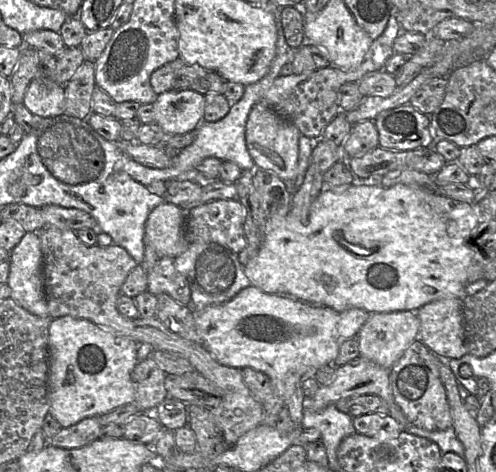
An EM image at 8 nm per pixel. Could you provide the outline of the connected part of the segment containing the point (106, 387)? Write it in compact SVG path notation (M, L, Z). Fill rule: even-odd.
M72 316L49 323L49 413L61 427L72 426L89 417L100 417L135 399L132 372L137 364L138 343L116 336L91 321Z

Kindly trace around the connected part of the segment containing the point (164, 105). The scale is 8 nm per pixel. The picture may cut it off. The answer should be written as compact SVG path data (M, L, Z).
M192 89L159 94L153 103L155 122L167 136L189 133L203 121L205 95Z

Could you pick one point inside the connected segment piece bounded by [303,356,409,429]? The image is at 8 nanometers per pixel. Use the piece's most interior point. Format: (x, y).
(360, 376)

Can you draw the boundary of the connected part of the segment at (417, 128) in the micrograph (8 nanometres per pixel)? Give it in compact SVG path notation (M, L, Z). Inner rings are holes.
M409 103L381 112L373 121L379 146L399 151L432 147L436 140L430 116Z

